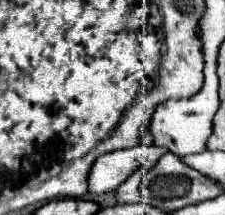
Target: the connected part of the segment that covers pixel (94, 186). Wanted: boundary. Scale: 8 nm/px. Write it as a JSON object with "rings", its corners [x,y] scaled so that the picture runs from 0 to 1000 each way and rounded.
{"rings":[[[613,670],[596,688],[436,726],[391,809],[391,893],[409,902],[507,893],[516,865],[533,865],[596,791],[613,791],[622,772],[676,781],[720,716],[738,716],[729,688],[711,698],[693,679]]]}

